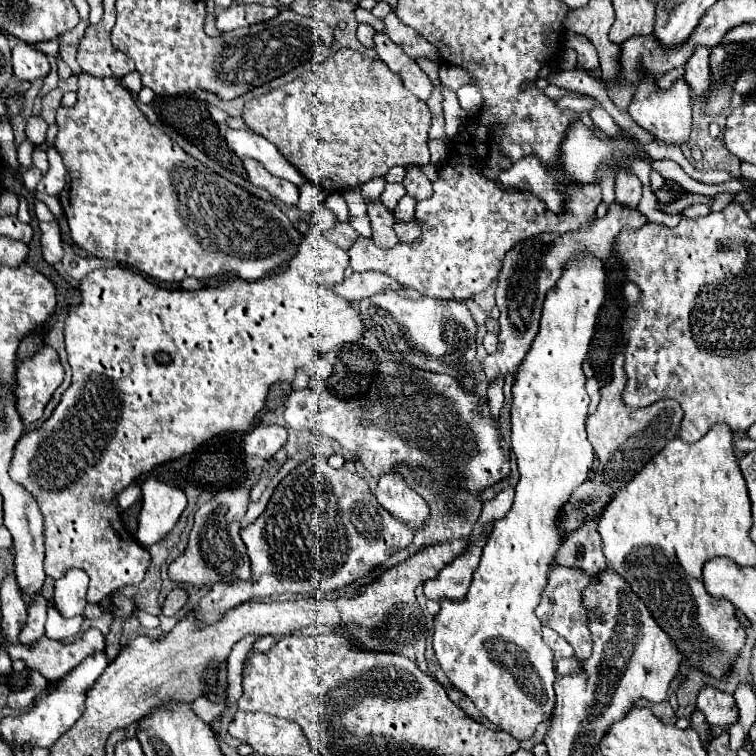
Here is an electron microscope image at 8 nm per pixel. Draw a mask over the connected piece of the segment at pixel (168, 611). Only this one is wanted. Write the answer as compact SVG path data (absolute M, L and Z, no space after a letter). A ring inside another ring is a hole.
M181 587L171 589L171 591L167 593L167 597L165 597L165 605L161 607L163 615L173 617L173 615L177 613L177 609L181 609L181 607L187 605L187 599L189 599L189 593L187 593L185 589L181 589Z

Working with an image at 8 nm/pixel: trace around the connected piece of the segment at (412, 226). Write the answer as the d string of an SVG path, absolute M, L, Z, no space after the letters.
M411 219L409 223L395 223L395 233L399 241L415 241L415 237L419 237L419 225L415 223L415 219Z

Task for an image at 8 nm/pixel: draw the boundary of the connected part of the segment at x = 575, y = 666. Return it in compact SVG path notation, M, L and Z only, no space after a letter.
M563 658L555 662L555 674L563 676L581 670L581 663L573 658Z

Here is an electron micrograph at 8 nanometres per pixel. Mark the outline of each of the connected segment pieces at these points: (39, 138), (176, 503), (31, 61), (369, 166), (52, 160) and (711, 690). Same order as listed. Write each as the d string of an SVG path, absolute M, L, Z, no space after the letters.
M31 117L27 123L27 137L33 141L33 145L41 145L45 141L47 123L41 117Z
M147 477L141 489L143 507L139 513L139 527L135 539L143 547L151 547L153 543L161 541L179 521L187 505L187 497L181 489L171 487L169 483L155 477Z
M19 41L13 49L11 49L13 57L11 57L11 63L13 63L13 73L17 79L21 81L35 81L37 77L43 77L49 73L49 61L47 57L37 51L35 47Z
M339 49L295 81L247 101L243 121L251 131L267 137L305 179L327 193L343 193L347 187L359 187L375 177L383 177L395 165L429 163L429 107L407 91L401 77L381 59L369 59L353 49Z
M55 147L47 149L47 155L49 155L49 171L39 181L37 191L49 193L49 195L59 195L65 187L65 167L63 167L62 157L57 153Z
M705 687L699 693L695 707L699 711L703 711L707 723L719 725L721 729L727 729L729 725L737 723L737 719L739 719L739 709L737 709L735 697L723 695L715 687Z

